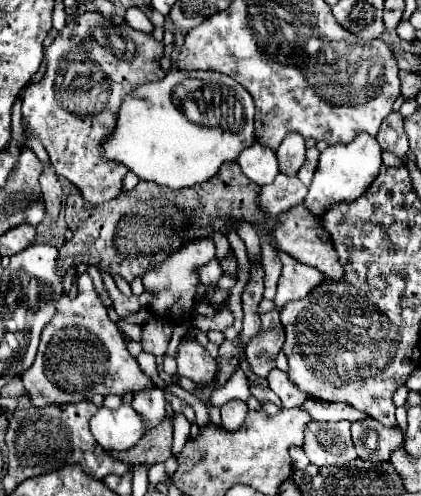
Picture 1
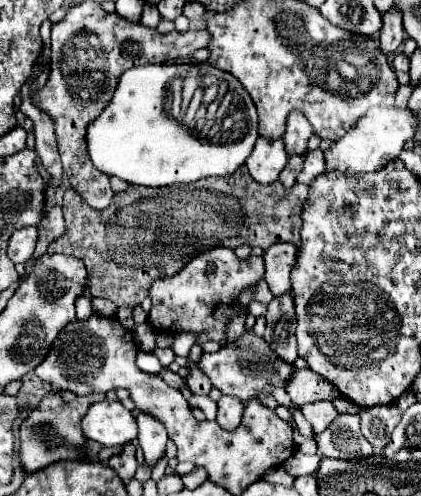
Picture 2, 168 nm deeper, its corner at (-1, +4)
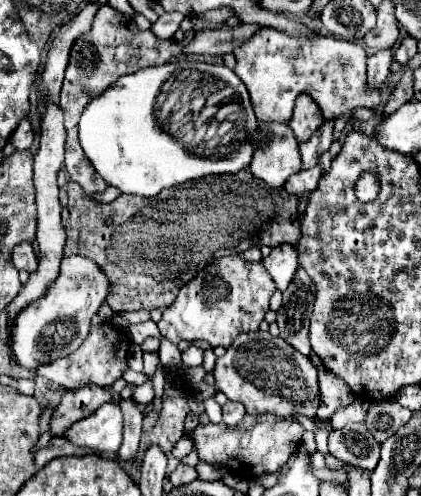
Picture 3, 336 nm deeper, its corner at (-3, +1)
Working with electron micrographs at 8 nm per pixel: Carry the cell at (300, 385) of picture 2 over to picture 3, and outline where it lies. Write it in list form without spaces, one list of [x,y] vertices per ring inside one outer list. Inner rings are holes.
[[[319,370],[319,388],[323,406],[319,408],[317,416],[321,420],[329,420],[339,408],[349,406],[349,402],[355,400],[355,394],[349,390],[349,386],[329,370]]]

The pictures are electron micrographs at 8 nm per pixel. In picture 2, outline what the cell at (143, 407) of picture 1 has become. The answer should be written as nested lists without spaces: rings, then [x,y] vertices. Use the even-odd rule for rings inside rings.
[[[137,411],[135,415],[137,425],[139,425],[139,445],[145,453],[145,461],[149,465],[155,465],[159,461],[159,457],[165,453],[165,443],[167,443],[167,431],[163,427],[163,423],[155,417],[151,417],[145,411]]]

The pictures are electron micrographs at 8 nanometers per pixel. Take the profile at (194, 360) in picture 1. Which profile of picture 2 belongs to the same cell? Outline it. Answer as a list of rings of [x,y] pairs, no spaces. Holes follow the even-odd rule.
[[[249,331],[243,337],[239,337],[233,345],[221,347],[217,353],[201,353],[197,367],[211,379],[213,387],[217,387],[221,393],[233,395],[241,401],[249,401],[259,391],[269,393],[269,385],[283,387],[283,379],[291,375],[293,365],[275,359],[275,355],[271,355],[271,347],[267,347],[267,343],[263,343],[261,337]]]

